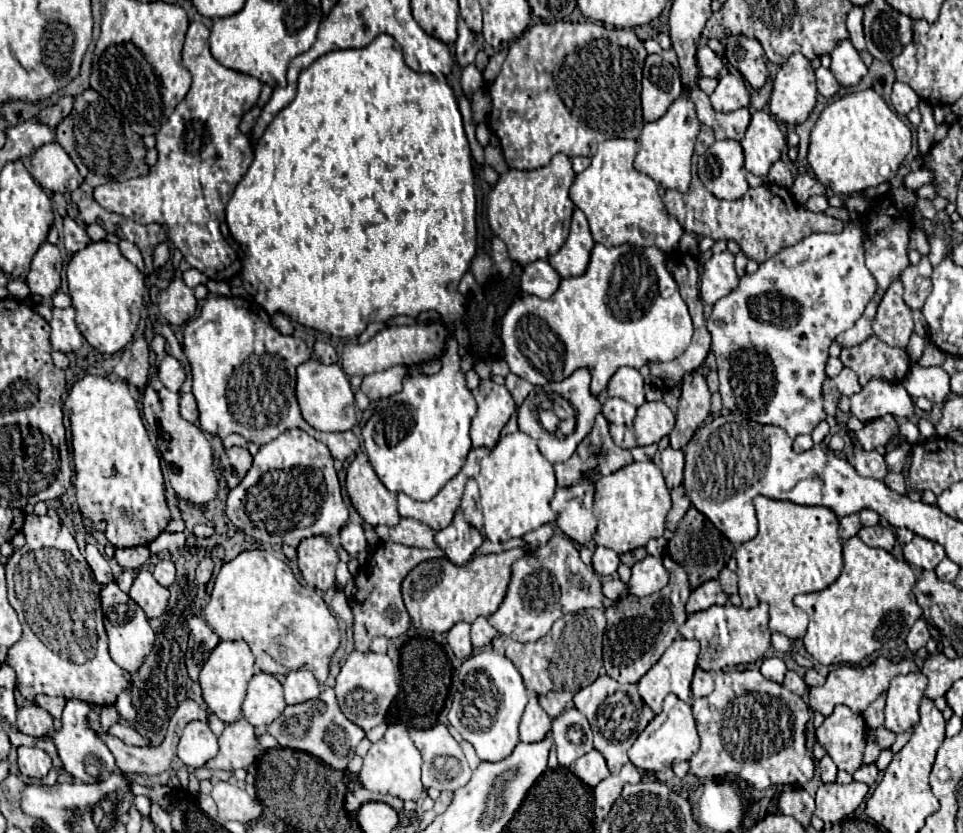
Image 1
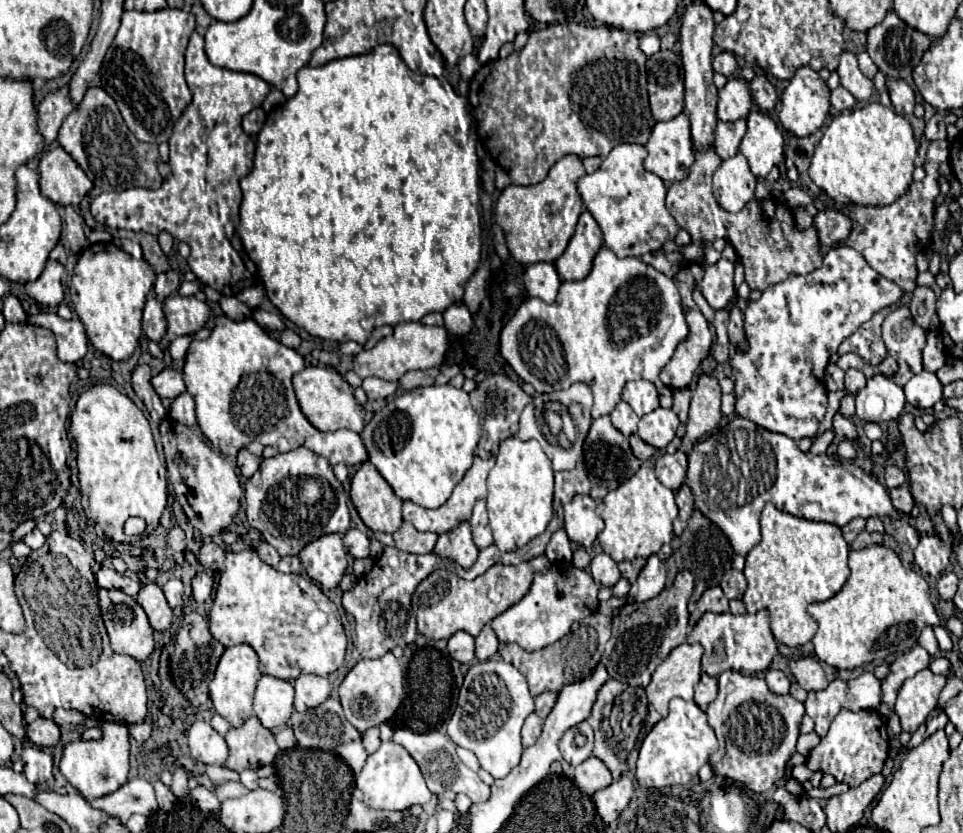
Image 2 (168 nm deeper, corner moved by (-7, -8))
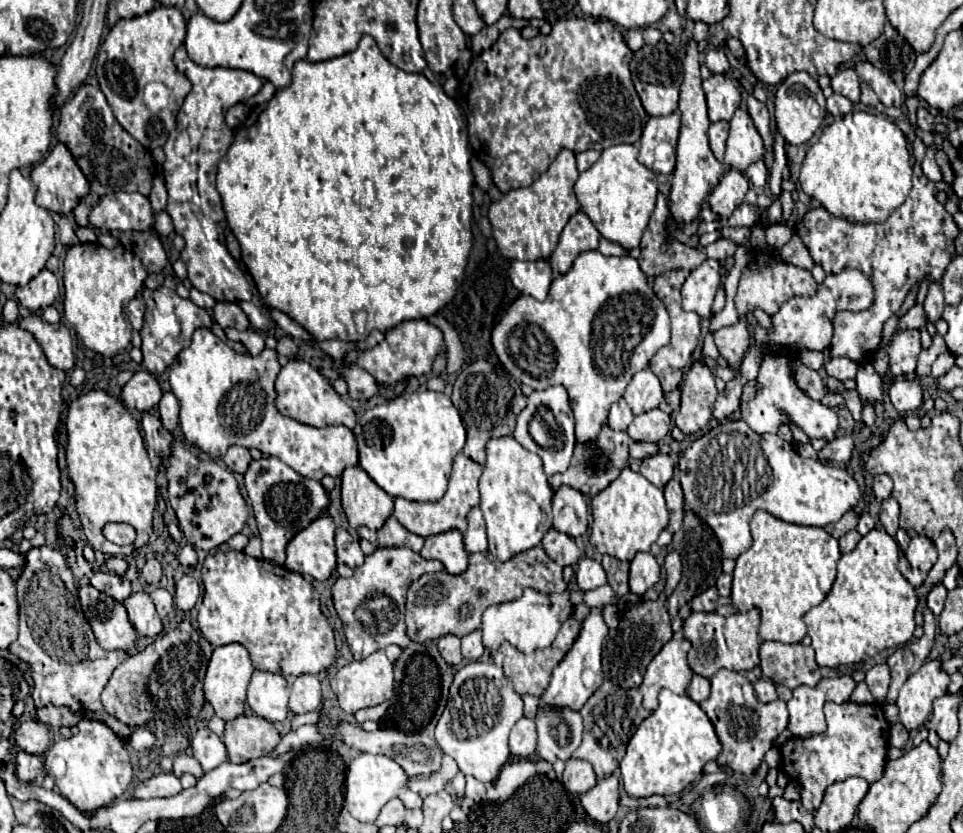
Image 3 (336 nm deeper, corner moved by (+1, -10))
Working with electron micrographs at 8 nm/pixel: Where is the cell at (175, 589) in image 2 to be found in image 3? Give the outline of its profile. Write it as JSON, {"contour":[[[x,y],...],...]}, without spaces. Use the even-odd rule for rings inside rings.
{"contour":[[[158,588],[158,590],[154,590],[150,594],[150,598],[152,598],[152,602],[154,602],[156,612],[158,612],[160,618],[166,618],[174,610],[174,600],[172,600],[172,594],[168,590]]]}

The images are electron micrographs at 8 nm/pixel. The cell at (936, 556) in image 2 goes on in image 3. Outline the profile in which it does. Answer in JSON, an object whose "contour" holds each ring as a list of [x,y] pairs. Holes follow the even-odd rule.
{"contour":[[[916,534],[910,540],[910,546],[906,550],[906,558],[912,568],[918,568],[920,572],[928,574],[930,568],[934,566],[934,562],[938,560],[938,550],[930,538]]]}

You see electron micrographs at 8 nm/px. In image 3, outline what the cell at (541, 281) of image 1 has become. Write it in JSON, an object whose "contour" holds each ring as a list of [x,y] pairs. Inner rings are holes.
{"contour":[[[514,260],[510,264],[508,274],[510,274],[510,280],[512,280],[516,290],[520,290],[522,294],[534,296],[536,300],[546,298],[548,288],[554,280],[548,260],[534,260],[534,262]]]}

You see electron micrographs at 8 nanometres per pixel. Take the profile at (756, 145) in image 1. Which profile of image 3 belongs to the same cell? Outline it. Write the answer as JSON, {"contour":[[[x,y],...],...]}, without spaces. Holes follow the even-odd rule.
{"contour":[[[740,106],[730,120],[730,134],[726,142],[724,164],[744,172],[752,162],[764,154],[764,142],[756,132],[756,126],[744,106]]]}

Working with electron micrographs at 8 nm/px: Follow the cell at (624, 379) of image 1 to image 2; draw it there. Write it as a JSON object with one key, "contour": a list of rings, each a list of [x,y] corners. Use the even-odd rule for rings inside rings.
{"contour":[[[648,380],[628,382],[622,390],[622,400],[630,404],[638,416],[644,416],[658,408],[658,392],[654,384]]]}

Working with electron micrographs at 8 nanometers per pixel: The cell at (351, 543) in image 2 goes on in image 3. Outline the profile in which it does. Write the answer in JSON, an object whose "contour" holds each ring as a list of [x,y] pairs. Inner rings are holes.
{"contour":[[[336,530],[336,556],[338,562],[344,562],[350,568],[358,568],[364,562],[364,554],[360,550],[358,538],[354,538],[348,530]]]}

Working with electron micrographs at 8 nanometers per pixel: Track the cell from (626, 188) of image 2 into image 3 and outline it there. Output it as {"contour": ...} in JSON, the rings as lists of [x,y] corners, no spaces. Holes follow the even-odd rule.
{"contour":[[[618,144],[602,150],[598,162],[590,166],[574,184],[574,192],[582,206],[582,212],[594,222],[598,232],[610,240],[630,250],[640,244],[642,232],[648,226],[648,220],[654,210],[658,182],[656,174],[642,166],[638,160],[638,148],[634,144]]]}

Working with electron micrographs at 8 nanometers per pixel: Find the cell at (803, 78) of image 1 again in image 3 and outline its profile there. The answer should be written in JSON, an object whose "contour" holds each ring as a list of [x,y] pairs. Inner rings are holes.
{"contour":[[[794,72],[790,74],[776,90],[776,124],[780,134],[784,136],[784,140],[788,144],[806,144],[814,132],[820,128],[824,116],[826,116],[826,98],[818,86],[818,82],[814,78],[810,78],[810,74],[806,72]]]}

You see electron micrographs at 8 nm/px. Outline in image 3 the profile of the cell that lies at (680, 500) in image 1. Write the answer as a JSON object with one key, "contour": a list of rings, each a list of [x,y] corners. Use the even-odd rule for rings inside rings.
{"contour":[[[672,478],[666,486],[664,486],[664,498],[670,510],[670,524],[668,524],[668,532],[676,532],[682,524],[682,516],[684,516],[684,494],[680,488],[680,480]]]}

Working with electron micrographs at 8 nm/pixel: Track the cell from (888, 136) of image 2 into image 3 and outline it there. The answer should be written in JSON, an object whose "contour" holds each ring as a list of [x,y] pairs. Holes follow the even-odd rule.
{"contour":[[[850,112],[824,128],[820,140],[810,146],[802,170],[804,194],[816,198],[832,216],[858,224],[884,222],[912,188],[912,166],[902,130],[868,112]]]}

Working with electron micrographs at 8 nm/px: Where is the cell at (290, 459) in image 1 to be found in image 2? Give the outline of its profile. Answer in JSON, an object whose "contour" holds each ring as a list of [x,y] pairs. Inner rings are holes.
{"contour":[[[304,446],[262,460],[258,472],[246,482],[244,496],[248,524],[258,530],[280,556],[296,556],[320,536],[346,534],[350,528],[346,494],[332,472],[332,464]]]}

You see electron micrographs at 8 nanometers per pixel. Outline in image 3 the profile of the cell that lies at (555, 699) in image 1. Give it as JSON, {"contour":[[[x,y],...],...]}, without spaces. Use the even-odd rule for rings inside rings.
{"contour":[[[522,696],[522,700],[524,700],[524,716],[526,718],[534,718],[536,710],[538,710],[538,704],[540,704],[540,698],[536,698],[536,696]]]}

